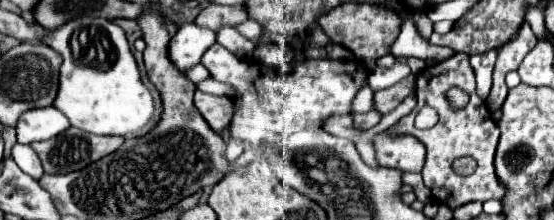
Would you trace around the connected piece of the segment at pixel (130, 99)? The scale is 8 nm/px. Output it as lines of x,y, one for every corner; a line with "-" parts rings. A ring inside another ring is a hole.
75,18
75,22
67,22
65,26
59,26
57,30
45,30
39,42
47,44
49,48
57,50
63,56
59,92
53,106
69,118
71,126
91,132
91,134
101,134
101,136
107,136
107,134
129,136
141,130
149,122
153,114
153,98
149,90
145,88
145,84
141,82
137,62
131,54
125,32
121,32
117,24
105,18

